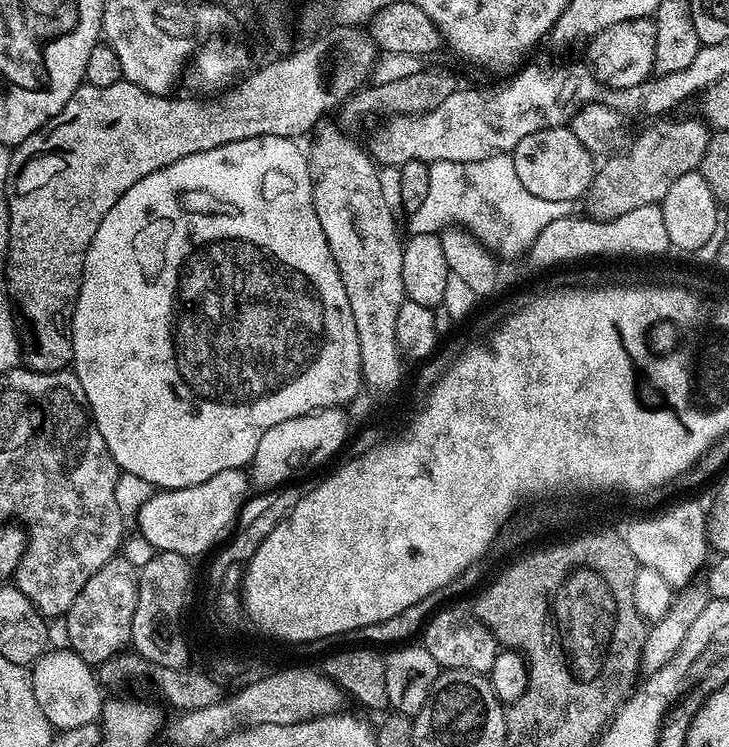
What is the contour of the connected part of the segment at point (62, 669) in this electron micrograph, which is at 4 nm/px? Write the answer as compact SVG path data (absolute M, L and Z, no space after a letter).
M71 649L44 653L31 667L32 685L42 712L53 729L64 731L77 726L95 724L101 719L105 699L102 686L91 665Z

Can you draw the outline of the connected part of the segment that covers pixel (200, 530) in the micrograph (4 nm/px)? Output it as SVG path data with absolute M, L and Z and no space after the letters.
M239 468L222 470L222 474L206 478L206 482L198 482L198 486L157 491L134 516L134 522L140 527L138 536L145 539L156 552L173 552L189 558L200 556L203 552L211 553L229 539L249 496L249 473Z

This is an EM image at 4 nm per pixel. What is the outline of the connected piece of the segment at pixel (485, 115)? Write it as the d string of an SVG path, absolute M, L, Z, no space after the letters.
M578 62L577 64L568 64L565 68L556 68L553 72L547 72L544 68L524 68L521 67L508 81L505 82L501 88L492 88L489 92L479 92L476 88L461 87L454 94L450 94L450 98L446 98L446 102L442 102L442 106L434 106L434 110L429 112L421 112L418 116L393 116L385 119L384 124L366 143L367 151L370 153L372 159L377 165L399 165L411 164L413 162L423 162L427 165L433 164L436 160L445 160L446 162L474 162L481 160L487 156L494 156L497 154L511 153L512 149L518 146L518 142L522 142L522 138L530 138L530 134L534 134L538 130L546 130L547 128L563 128L571 121L572 116L579 111L578 102L586 102L582 100L582 90L584 90L584 71L588 69L587 63Z

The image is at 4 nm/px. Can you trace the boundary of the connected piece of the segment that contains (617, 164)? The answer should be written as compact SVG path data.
M660 118L655 122L649 123L652 124L648 129L645 130L644 133L641 134L640 137L633 139L631 144L627 147L627 150L621 151L619 154L612 154L607 157L603 162L604 165L599 165L598 171L592 177L592 187L588 189L586 193L586 201L588 200L588 208L587 210L593 217L599 218L601 220L612 220L618 215L627 214L630 210L635 210L642 206L650 206L651 204L659 205L667 190L670 189L670 186L674 184L684 174L687 172L697 171L700 167L700 163L702 162L702 158L706 154L706 146L708 145L708 137L710 135L710 128L707 123L703 119L695 118L696 120L668 120L672 118Z

